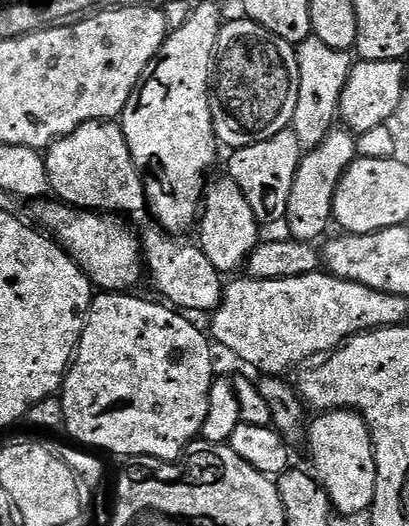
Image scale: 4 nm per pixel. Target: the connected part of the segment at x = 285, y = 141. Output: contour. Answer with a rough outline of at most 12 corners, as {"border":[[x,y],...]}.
{"border":[[288,128],[233,150],[228,176],[259,222],[281,222],[304,156]]}

